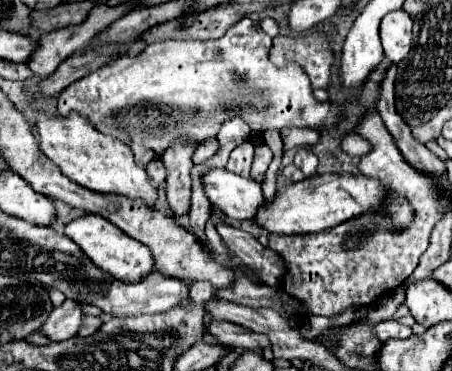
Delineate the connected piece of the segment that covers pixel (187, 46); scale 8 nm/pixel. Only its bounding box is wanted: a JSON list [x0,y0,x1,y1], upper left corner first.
[58,18,342,166]

